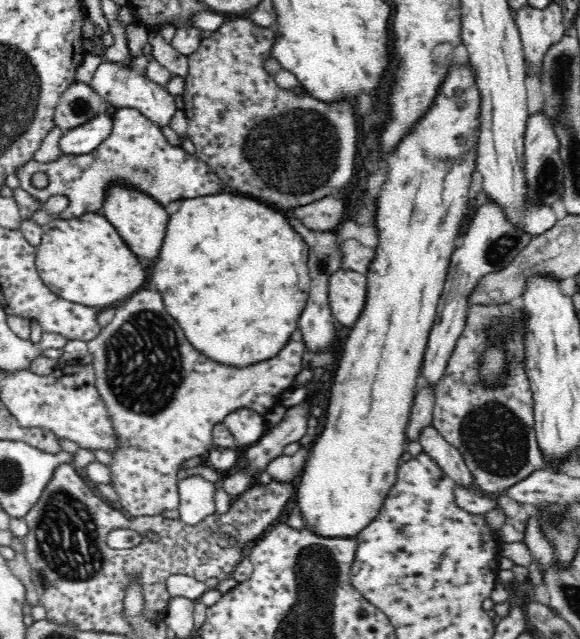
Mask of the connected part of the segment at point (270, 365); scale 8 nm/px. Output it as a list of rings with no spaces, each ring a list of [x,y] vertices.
[[[141,288],[127,298],[123,306],[115,309],[111,322],[88,341],[88,352],[93,354],[96,387],[119,437],[119,452],[113,456],[115,462],[110,466],[110,472],[113,487],[121,495],[121,508],[132,518],[157,516],[163,510],[177,509],[180,498],[177,474],[183,462],[196,456],[204,458],[214,447],[213,428],[237,408],[246,406],[261,415],[273,409],[277,405],[276,398],[297,386],[296,378],[303,370],[301,359],[305,351],[306,344],[299,333],[292,335],[273,358],[249,366],[209,362],[209,358],[201,358],[201,352],[193,350],[181,326],[167,314],[163,297],[157,290]]]

